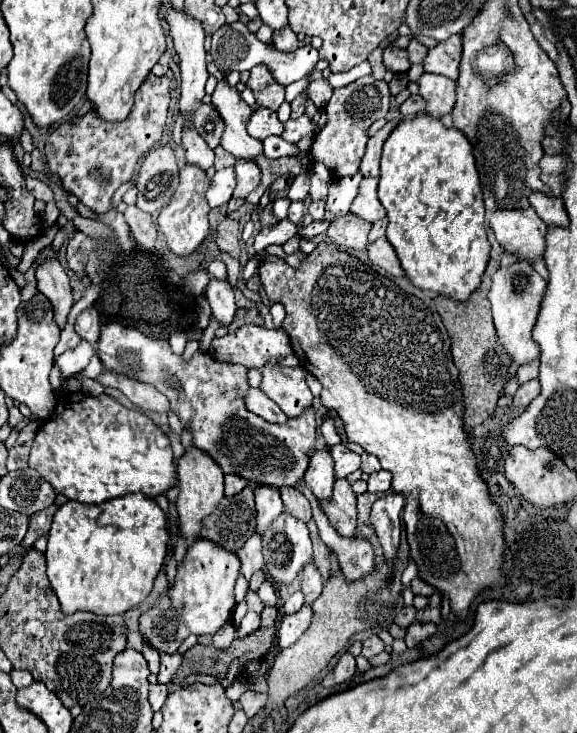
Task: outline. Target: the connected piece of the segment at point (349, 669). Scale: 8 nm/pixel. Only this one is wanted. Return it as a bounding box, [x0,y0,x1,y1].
[323,652,357,688]

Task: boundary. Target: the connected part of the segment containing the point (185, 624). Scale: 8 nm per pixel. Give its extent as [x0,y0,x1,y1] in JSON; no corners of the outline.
[139,538,241,652]

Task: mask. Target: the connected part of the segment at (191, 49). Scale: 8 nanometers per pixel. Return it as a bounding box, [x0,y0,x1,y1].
[165,8,209,128]

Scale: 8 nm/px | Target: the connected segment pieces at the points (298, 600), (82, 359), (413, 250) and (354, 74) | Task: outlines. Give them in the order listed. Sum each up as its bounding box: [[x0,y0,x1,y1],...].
[[283,592,303,616],[55,342,95,378],[379,114,491,300],[329,62,371,88]]

